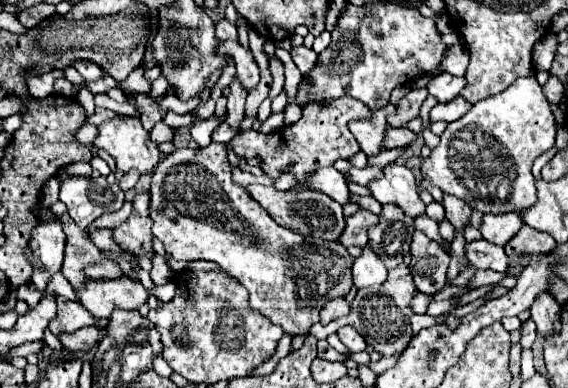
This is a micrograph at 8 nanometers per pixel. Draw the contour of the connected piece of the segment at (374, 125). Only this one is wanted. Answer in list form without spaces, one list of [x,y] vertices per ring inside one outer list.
[[[388,103],[384,109],[376,109],[372,111],[370,119],[358,119],[358,121],[350,121],[348,129],[350,133],[356,137],[360,149],[366,155],[376,155],[380,151],[384,151],[382,141],[384,141],[384,131],[388,127],[386,123],[386,115],[396,113],[396,107],[392,103]]]

